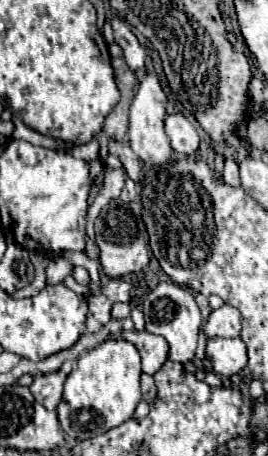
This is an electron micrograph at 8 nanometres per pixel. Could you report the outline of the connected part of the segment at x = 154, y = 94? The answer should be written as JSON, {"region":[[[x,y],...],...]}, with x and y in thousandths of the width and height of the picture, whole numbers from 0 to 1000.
{"region":[[[549,162],[504,197],[504,215],[489,224],[489,241],[481,241],[481,320],[489,329],[549,360],[578,360],[578,364],[608,364],[631,342],[638,342],[638,320],[631,320],[631,303],[616,294],[616,254],[623,254],[623,211],[593,184],[593,171],[578,162]]]}

